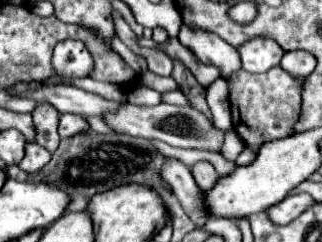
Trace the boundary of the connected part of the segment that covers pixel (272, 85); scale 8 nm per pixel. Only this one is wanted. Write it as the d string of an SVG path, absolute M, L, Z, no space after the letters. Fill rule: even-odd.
M275 66L265 74L251 74L241 70L237 76L229 78L233 126L253 150L259 150L263 142L293 134L293 124L297 122L301 108L303 80L304 78L293 78L281 66Z

